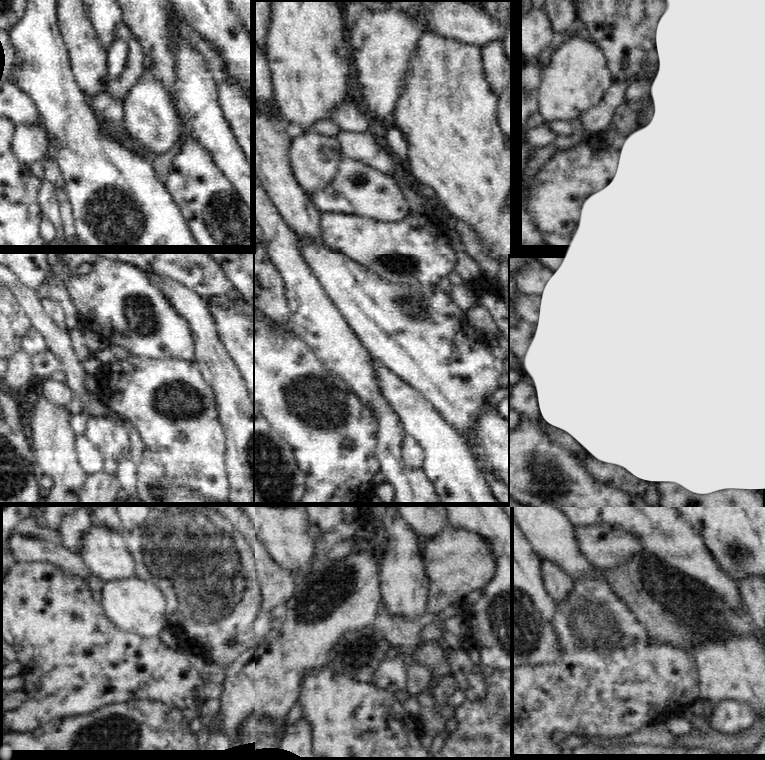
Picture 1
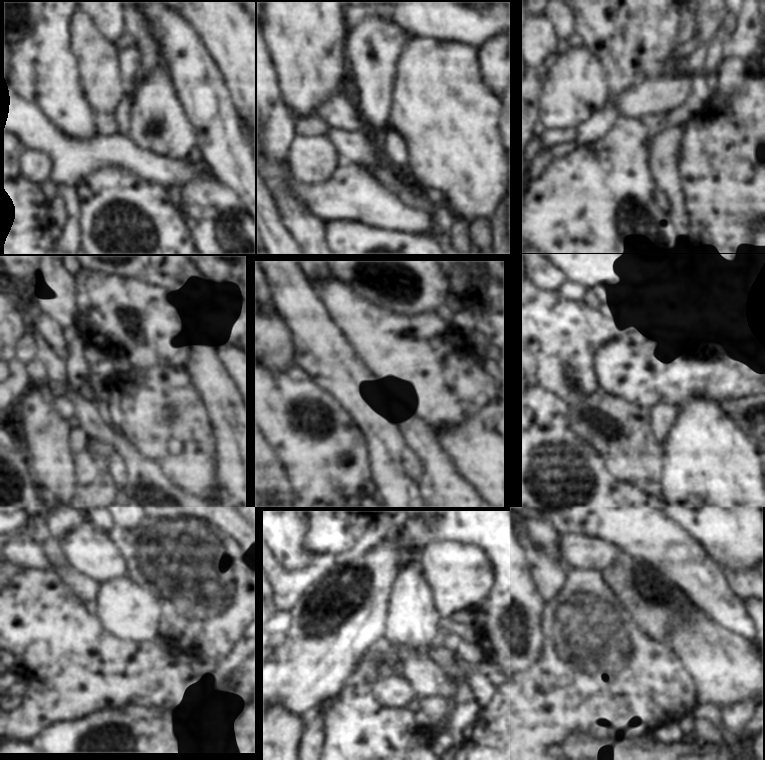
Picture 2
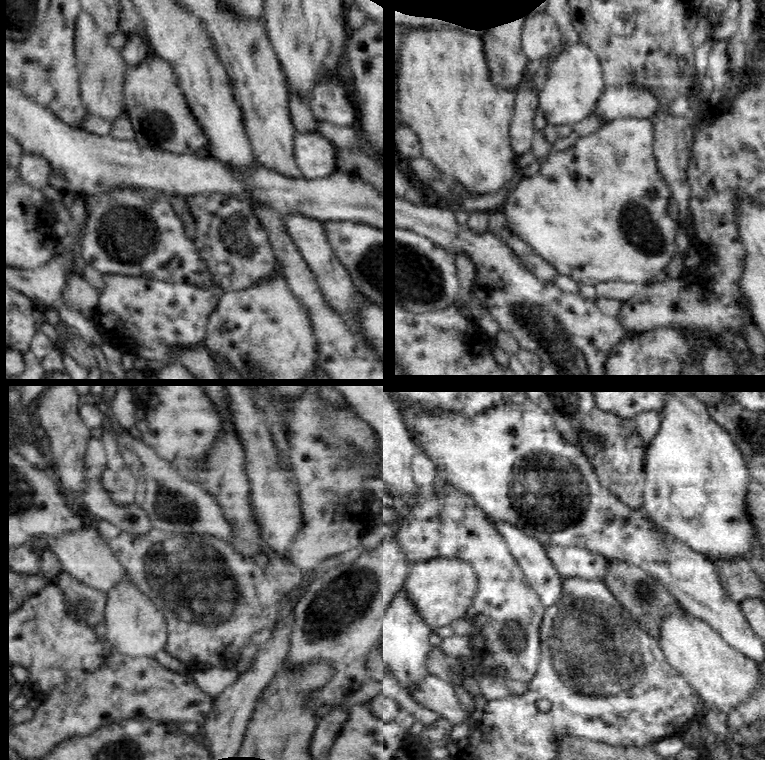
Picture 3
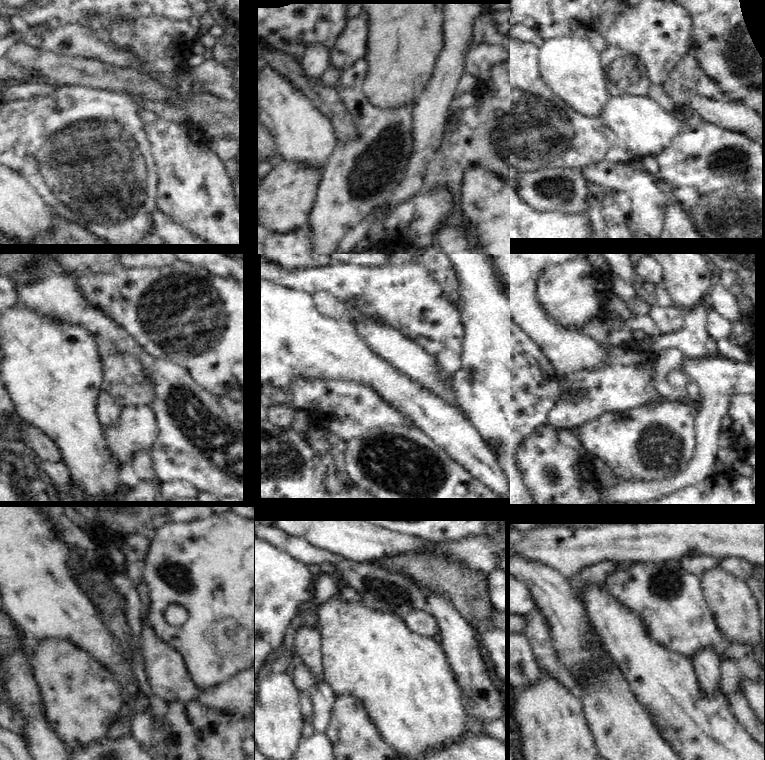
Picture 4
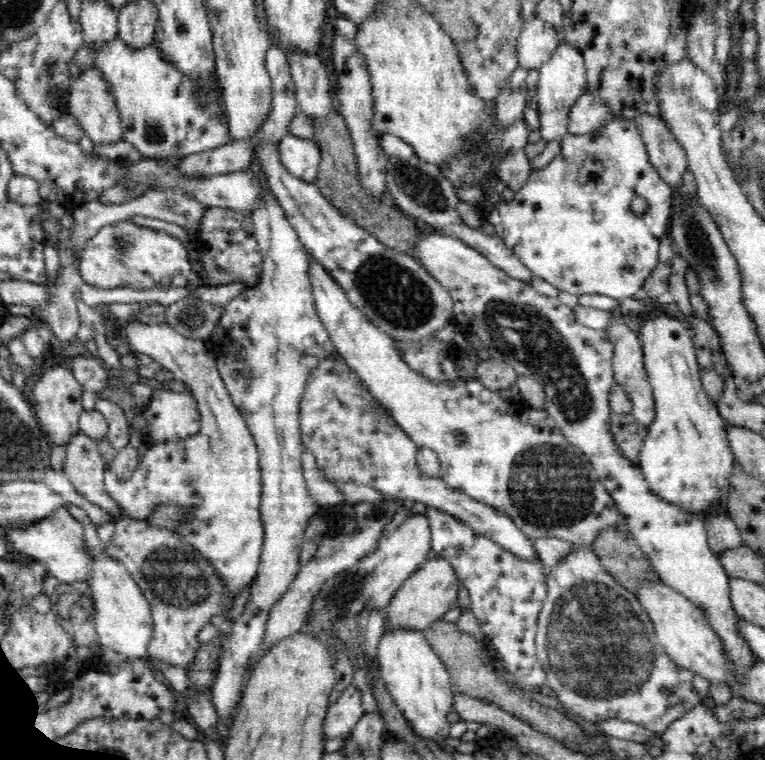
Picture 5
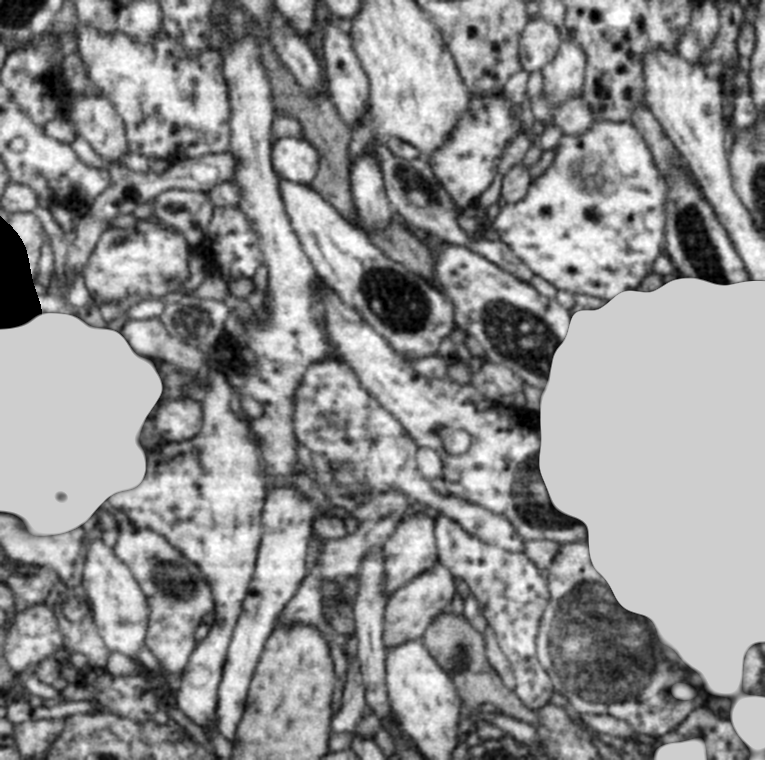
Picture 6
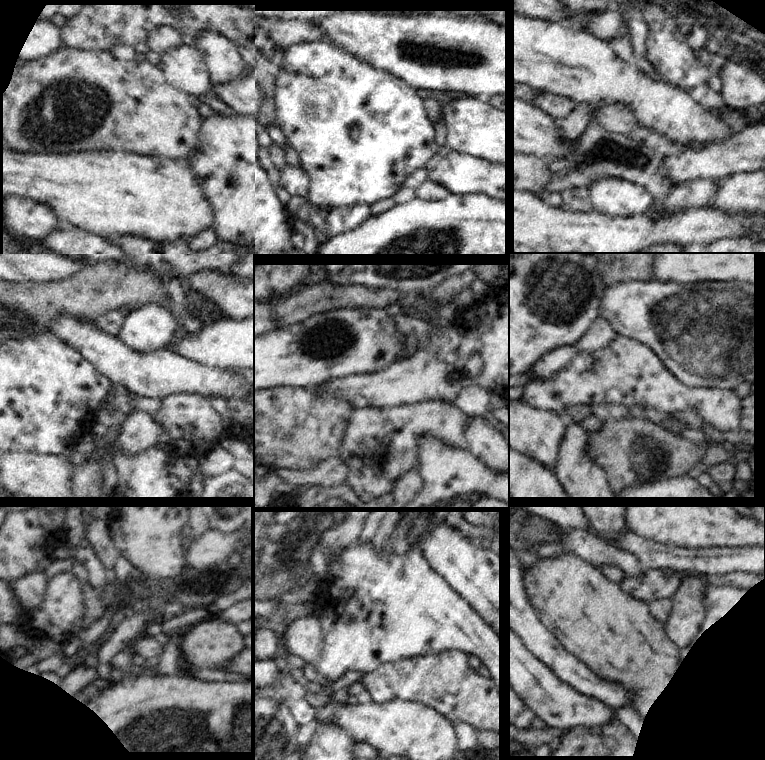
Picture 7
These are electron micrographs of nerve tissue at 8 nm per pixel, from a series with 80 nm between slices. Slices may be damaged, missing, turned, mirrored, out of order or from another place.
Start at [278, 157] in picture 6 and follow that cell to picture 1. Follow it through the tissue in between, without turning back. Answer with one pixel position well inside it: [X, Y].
[316, 160]

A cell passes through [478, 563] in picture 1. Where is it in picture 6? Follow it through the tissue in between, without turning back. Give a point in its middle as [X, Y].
[411, 609]

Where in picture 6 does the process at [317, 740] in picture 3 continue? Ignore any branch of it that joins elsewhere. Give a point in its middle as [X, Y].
[353, 700]

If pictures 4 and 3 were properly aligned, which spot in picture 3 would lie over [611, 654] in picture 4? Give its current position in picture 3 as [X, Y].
[228, 73]

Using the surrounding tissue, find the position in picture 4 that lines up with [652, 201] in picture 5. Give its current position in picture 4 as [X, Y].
[164, 619]

